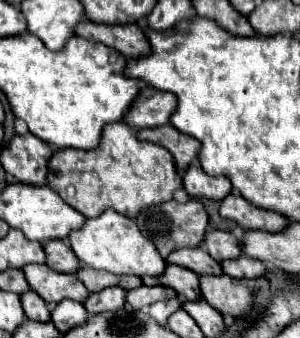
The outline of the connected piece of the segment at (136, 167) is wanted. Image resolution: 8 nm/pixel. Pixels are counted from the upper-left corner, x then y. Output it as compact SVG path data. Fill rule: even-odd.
M109 123L103 127L101 141L95 149L53 151L47 163L47 185L85 217L99 217L105 209L135 217L147 205L173 199L173 191L181 187L181 177L167 149L139 141L125 123Z

